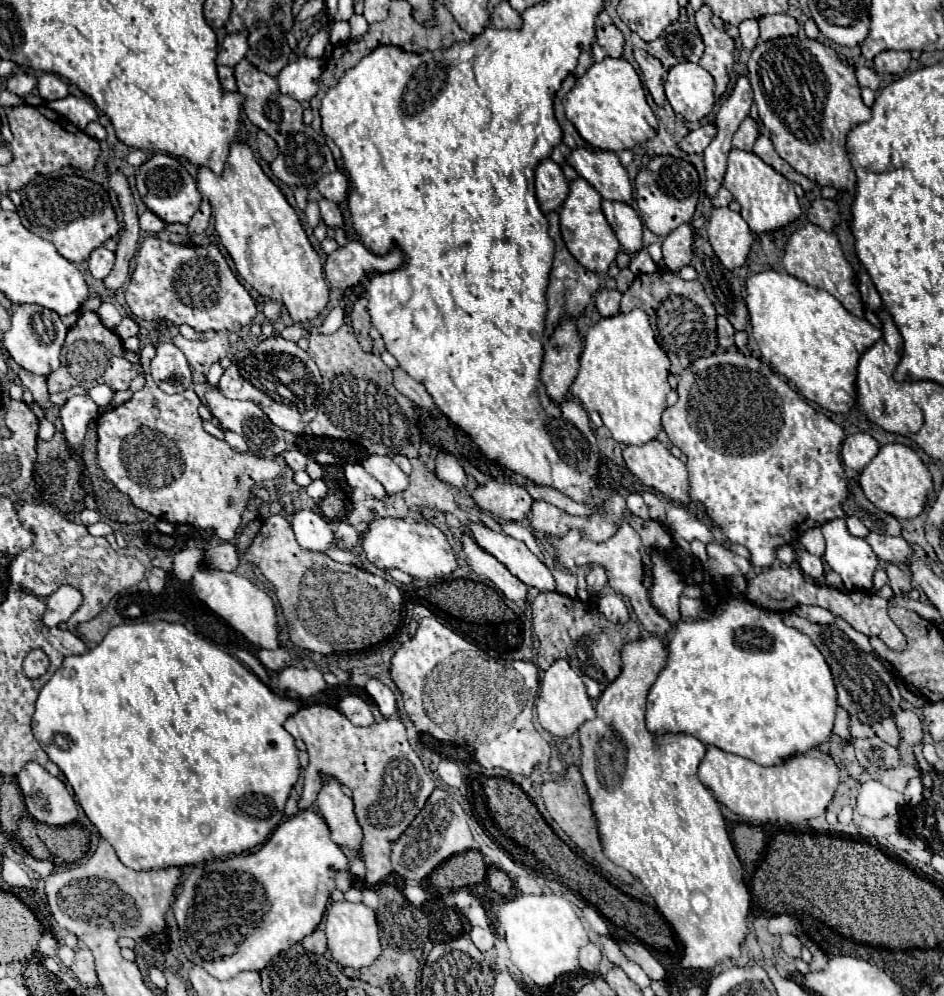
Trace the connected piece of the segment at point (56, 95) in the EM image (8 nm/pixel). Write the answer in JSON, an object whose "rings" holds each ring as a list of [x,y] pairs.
{"rings":[[[41,74],[39,82],[37,82],[37,90],[41,94],[43,100],[59,100],[65,98],[67,92],[67,84],[57,76],[57,74]]]}

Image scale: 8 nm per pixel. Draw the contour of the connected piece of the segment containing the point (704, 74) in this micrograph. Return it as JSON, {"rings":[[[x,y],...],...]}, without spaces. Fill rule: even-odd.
{"rings":[[[681,62],[669,70],[665,96],[675,114],[687,122],[703,120],[715,106],[715,82],[711,74],[693,62]]]}

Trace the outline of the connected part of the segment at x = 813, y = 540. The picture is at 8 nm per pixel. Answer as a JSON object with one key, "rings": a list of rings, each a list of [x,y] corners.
{"rings":[[[809,528],[801,538],[799,542],[805,546],[805,550],[813,556],[823,556],[825,552],[825,540],[823,540],[823,534],[821,534],[821,528]]]}

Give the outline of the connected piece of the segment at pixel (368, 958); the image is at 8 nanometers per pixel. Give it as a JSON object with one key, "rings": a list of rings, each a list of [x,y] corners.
{"rings":[[[347,900],[333,902],[327,910],[325,932],[329,940],[329,952],[341,966],[365,968],[371,966],[383,952],[379,942],[379,926],[377,926],[375,912],[365,904],[351,904]]]}

